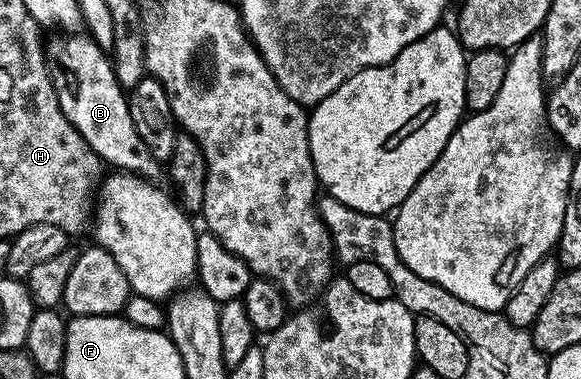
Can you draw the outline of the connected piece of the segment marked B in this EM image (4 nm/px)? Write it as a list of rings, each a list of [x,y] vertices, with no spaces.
[[[85,34],[60,36],[64,37],[47,42],[45,58],[49,64],[52,86],[66,119],[107,166],[110,164],[115,170],[134,173],[145,180],[156,179],[159,173],[161,176],[161,162],[150,155],[149,147],[139,138],[131,122],[127,92],[114,75],[109,54]]]

